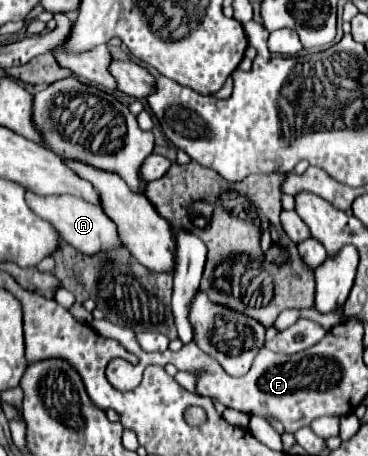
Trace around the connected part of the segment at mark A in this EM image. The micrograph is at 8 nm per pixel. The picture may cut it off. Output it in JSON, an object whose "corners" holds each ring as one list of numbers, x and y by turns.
{"corners":[[31,190,25,192,25,200,37,216,47,220,63,240,67,240,71,246,75,246,83,254,97,254,103,250,113,250,115,246,121,244,115,224,105,216,101,206,97,206,97,204,85,202,83,198,75,198,69,194,39,196,39,194,31,194]]}

